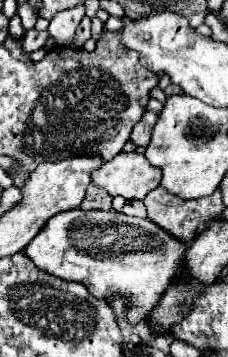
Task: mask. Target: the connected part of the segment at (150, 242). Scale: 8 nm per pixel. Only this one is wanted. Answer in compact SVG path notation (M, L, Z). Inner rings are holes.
M72 209L72 213L60 213L60 217L52 217L48 225L32 239L32 245L24 249L24 255L30 257L30 261L44 269L50 275L56 275L64 281L78 281L86 285L86 289L100 299L112 297L114 293L120 293L122 299L132 301L132 307L128 311L128 323L146 323L150 311L158 305L162 293L168 289L170 281L176 277L176 273L182 273L182 259L186 253L186 245L168 235L164 229L154 225L150 219L138 219L128 217L118 211L82 211Z

